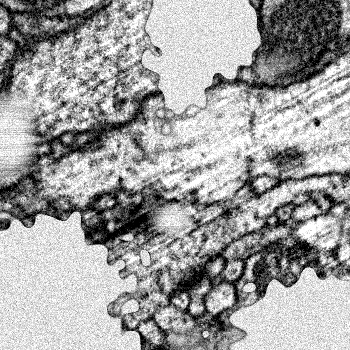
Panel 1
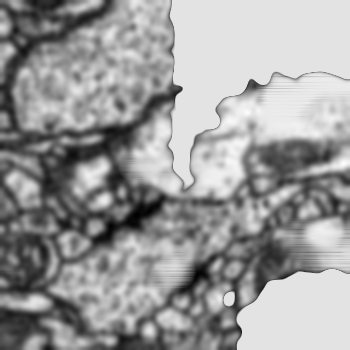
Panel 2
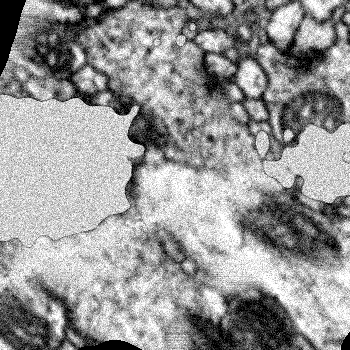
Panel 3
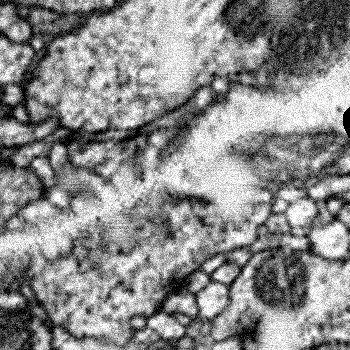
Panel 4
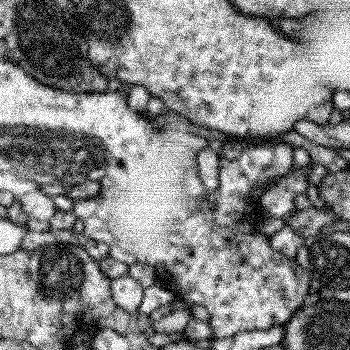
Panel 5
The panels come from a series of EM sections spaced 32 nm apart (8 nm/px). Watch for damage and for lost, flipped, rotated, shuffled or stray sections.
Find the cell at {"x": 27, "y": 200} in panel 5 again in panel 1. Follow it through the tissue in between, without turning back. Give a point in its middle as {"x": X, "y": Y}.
{"x": 306, "y": 211}

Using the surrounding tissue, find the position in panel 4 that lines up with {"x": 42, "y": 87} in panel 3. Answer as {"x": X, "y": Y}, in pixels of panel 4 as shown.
{"x": 37, "y": 219}

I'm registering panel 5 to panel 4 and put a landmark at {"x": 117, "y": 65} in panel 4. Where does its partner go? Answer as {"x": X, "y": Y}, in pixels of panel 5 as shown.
{"x": 241, "y": 70}

